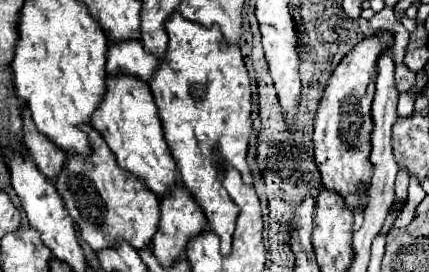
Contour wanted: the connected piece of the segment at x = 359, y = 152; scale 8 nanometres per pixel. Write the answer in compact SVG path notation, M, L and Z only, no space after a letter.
M376 33L372 39L358 43L354 51L340 61L326 83L324 99L314 119L314 159L322 183L326 189L338 193L352 213L364 213L368 205L368 189L374 171L370 161L370 135L374 127L370 117L374 97L372 83L376 79L376 55L380 47L384 47L382 43L388 43L388 39L380 39L380 33Z

